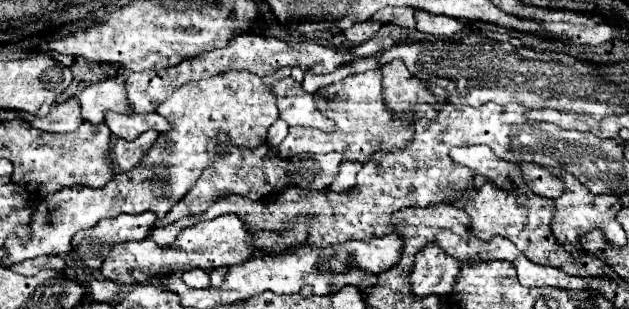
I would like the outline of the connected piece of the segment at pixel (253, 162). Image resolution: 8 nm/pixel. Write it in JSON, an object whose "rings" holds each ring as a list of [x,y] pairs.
{"rings":[[[220,134],[216,140],[216,148],[226,148],[226,154],[216,154],[214,164],[202,172],[202,176],[194,184],[194,188],[166,214],[166,218],[162,218],[162,222],[158,218],[154,222],[154,228],[172,224],[184,216],[202,214],[208,208],[208,204],[212,204],[216,198],[222,198],[228,194],[242,194],[250,200],[260,200],[272,192],[282,192],[288,186],[292,186],[292,180],[286,174],[288,160],[284,160],[284,158],[280,158],[280,154],[276,154],[276,146],[262,144],[252,150],[242,150],[242,148],[234,146],[224,134]]]}

